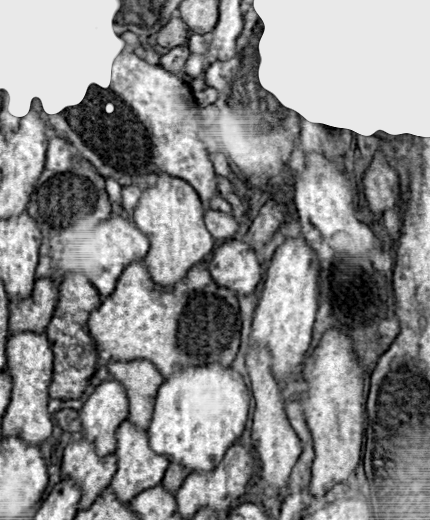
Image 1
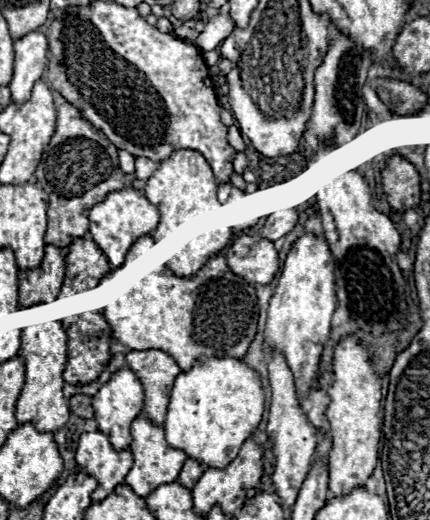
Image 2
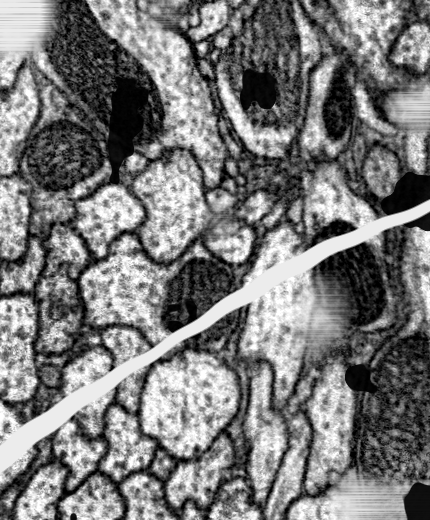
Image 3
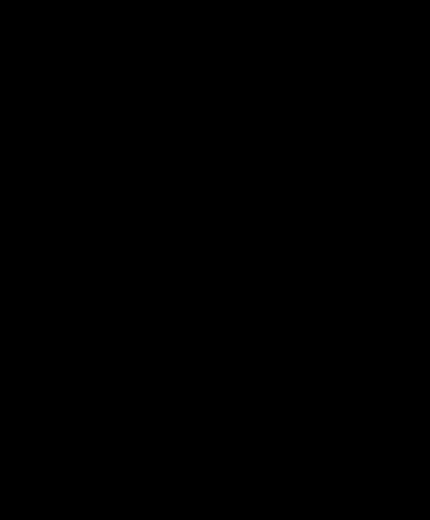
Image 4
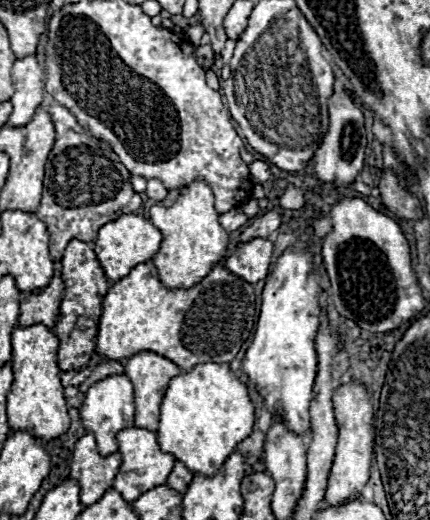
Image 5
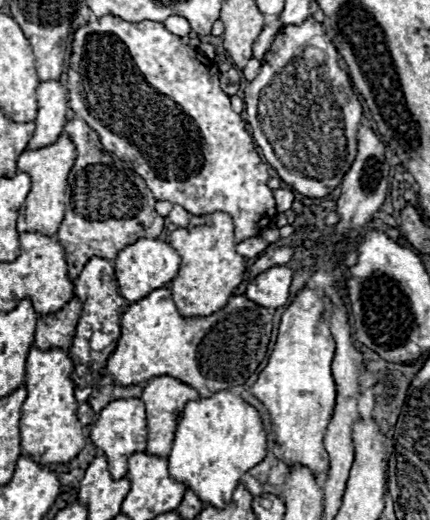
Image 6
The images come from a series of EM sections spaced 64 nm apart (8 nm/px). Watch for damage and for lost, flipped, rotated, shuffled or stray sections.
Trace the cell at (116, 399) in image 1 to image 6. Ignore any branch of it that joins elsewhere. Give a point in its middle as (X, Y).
(123, 429)

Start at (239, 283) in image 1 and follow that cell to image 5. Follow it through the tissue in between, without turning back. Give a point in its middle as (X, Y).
(251, 261)

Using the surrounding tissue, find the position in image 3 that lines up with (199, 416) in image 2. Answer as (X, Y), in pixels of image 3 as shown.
(175, 400)

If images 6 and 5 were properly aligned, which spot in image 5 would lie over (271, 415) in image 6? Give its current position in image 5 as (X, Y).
(257, 391)

